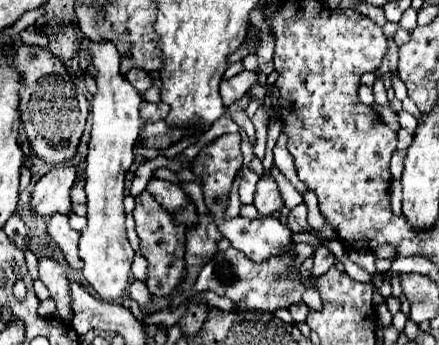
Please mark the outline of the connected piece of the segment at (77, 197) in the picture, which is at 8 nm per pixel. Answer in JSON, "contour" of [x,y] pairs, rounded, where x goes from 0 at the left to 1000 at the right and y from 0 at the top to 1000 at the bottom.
{"contour":[[[187,493],[185,501],[180,504],[180,530],[173,542],[162,548],[159,568],[162,568],[162,583],[169,591],[196,591],[198,586],[198,568],[196,559],[191,557],[191,522],[185,519],[185,507],[194,507],[194,496]]]}

